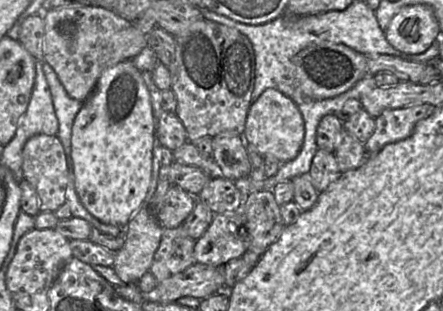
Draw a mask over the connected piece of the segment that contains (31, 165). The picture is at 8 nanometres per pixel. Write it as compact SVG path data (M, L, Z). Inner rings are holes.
M34 135L27 140L22 150L23 178L35 189L40 212L55 212L66 202L68 171L64 148L57 136Z

